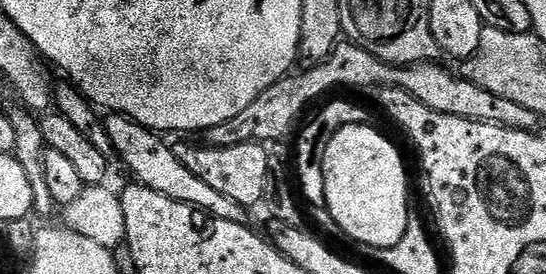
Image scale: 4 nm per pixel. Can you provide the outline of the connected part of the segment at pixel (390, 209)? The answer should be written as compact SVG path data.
M367 123L346 125L326 149L326 158L322 162L324 175L324 208L332 215L332 220L352 240L365 244L368 250L394 247L406 234L410 215L408 208L408 172L404 169L404 160L400 152L376 128Z

